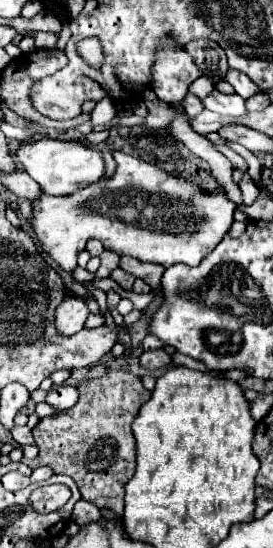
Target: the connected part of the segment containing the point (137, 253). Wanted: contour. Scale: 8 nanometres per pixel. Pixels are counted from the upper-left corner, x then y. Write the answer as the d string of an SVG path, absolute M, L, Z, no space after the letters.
M115 151L113 159L117 163L113 177L103 177L65 197L41 193L33 201L29 223L43 251L49 253L63 271L73 273L77 255L85 249L87 239L101 239L105 249L117 255L131 255L139 261L161 263L165 267L175 263L199 265L229 231L237 205L233 205L229 197L223 197L223 193L207 195L197 185L127 153Z

